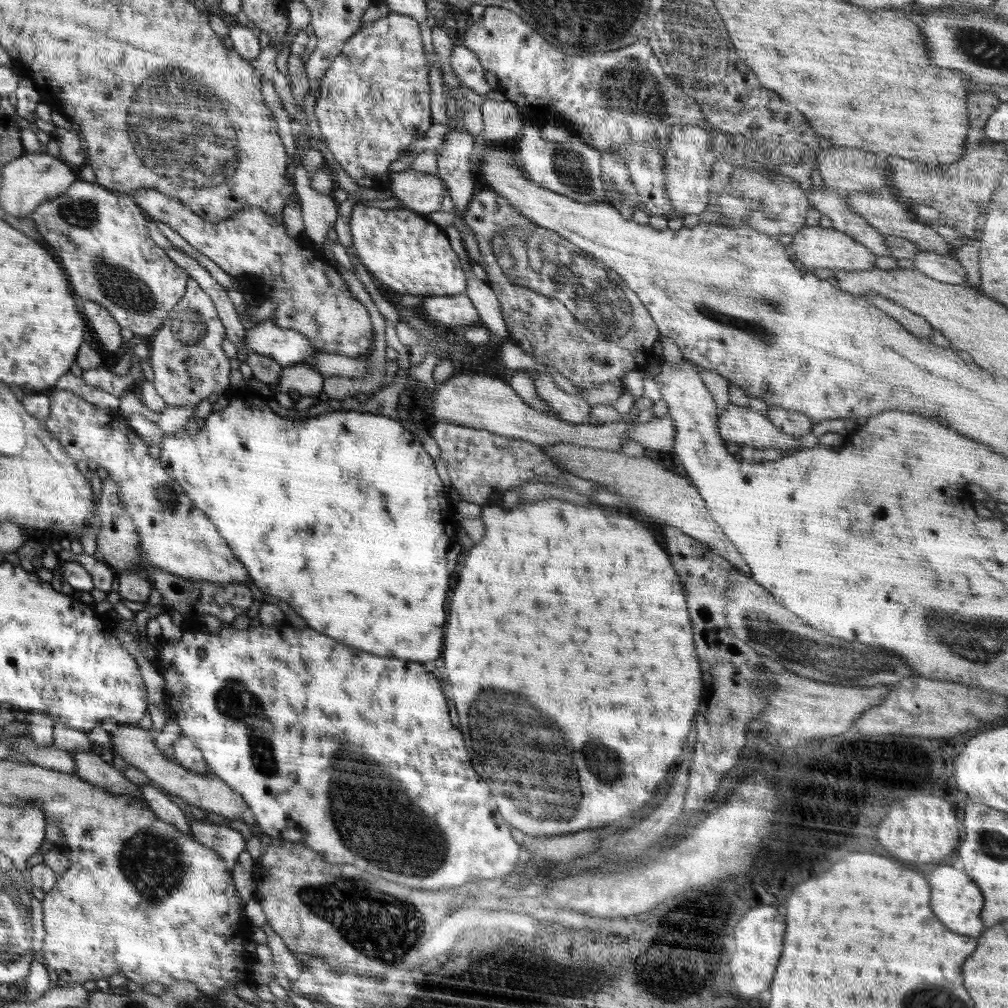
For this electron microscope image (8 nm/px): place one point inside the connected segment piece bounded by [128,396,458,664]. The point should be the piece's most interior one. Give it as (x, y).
(271, 486)

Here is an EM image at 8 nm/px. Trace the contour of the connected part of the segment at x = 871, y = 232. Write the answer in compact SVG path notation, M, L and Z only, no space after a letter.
M829 190L806 191L809 206L819 210L832 220L832 228L845 233L876 256L890 257L888 246L884 244L884 235L877 232L865 218L852 211L836 192Z

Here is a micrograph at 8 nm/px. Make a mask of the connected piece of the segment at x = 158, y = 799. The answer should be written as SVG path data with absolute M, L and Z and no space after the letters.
M152 783L147 786L139 786L139 788L147 806L160 820L175 826L181 833L187 834L186 836L191 834L189 821L186 820L184 812L169 799L169 795Z

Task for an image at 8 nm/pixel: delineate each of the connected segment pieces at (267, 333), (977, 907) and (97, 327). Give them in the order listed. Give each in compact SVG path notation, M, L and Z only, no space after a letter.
M272 320L257 323L245 332L243 343L237 348L237 360L246 361L249 350L269 357L283 368L314 360L320 353L301 332L280 328Z
M942 864L928 876L928 882L932 886L932 910L938 916L938 920L952 932L966 936L980 936L984 930L980 920L984 898L980 894L980 888L972 882L972 878L968 878L968 874L964 874L964 870L960 868Z
M86 300L84 314L103 346L110 352L117 352L122 344L122 336L120 336L120 325L111 311L96 302Z

